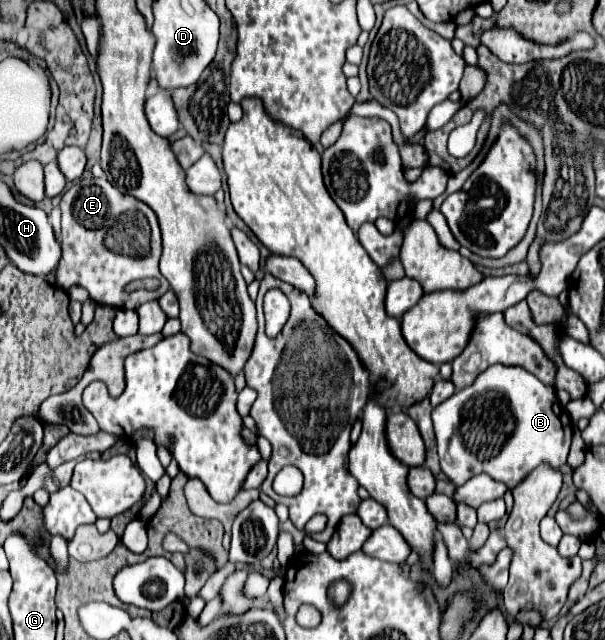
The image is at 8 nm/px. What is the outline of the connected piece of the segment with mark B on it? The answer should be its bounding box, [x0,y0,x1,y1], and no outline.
[432,366,572,488]

